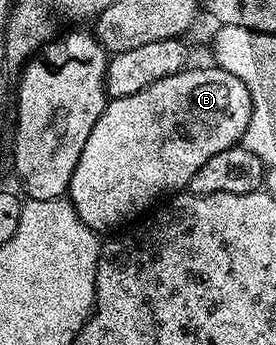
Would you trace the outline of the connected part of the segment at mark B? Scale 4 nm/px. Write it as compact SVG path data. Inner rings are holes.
M215 64L192 69L185 68L174 76L154 80L154 84L142 88L142 92L134 92L134 96L111 99L102 116L98 116L98 124L94 124L86 148L82 148L82 156L78 156L67 192L72 207L92 230L103 232L111 226L120 226L135 214L143 215L157 201L155 198L159 194L168 196L183 191L194 172L198 172L210 156L226 152L226 148L243 139L252 115L252 101L246 84Z

